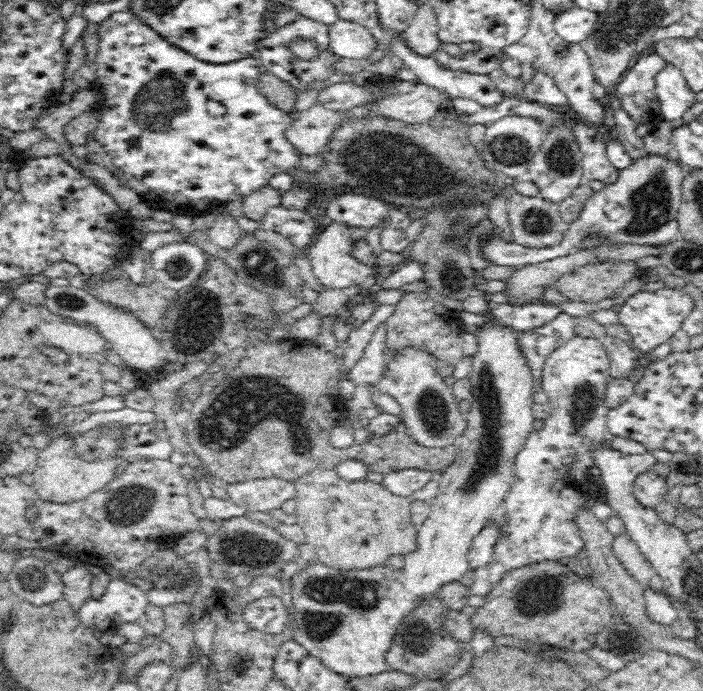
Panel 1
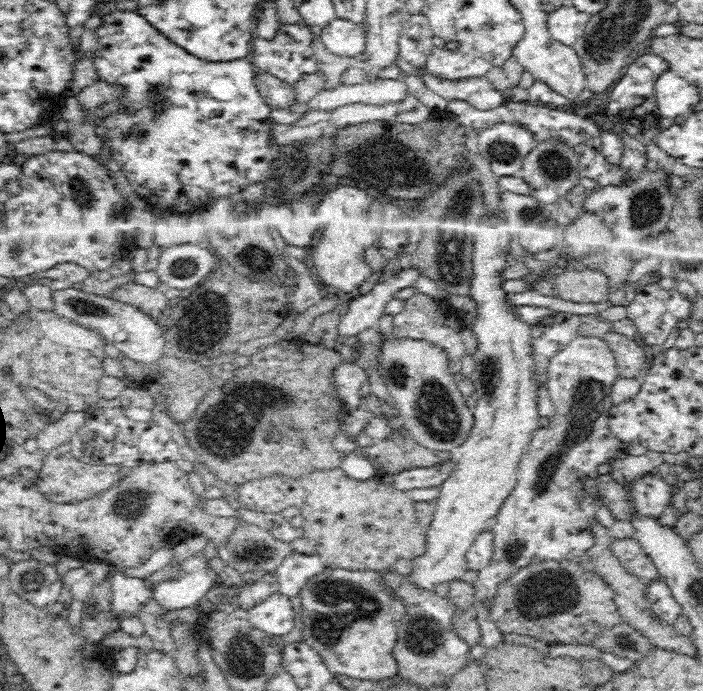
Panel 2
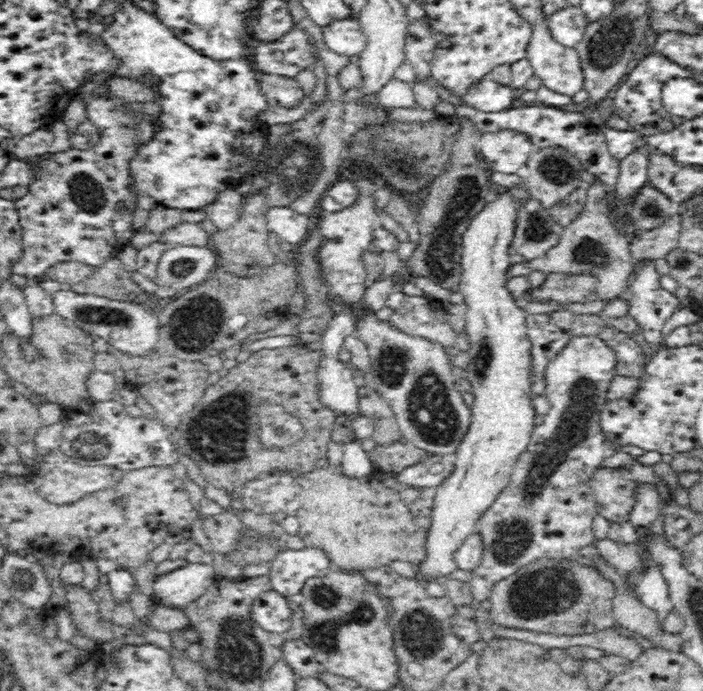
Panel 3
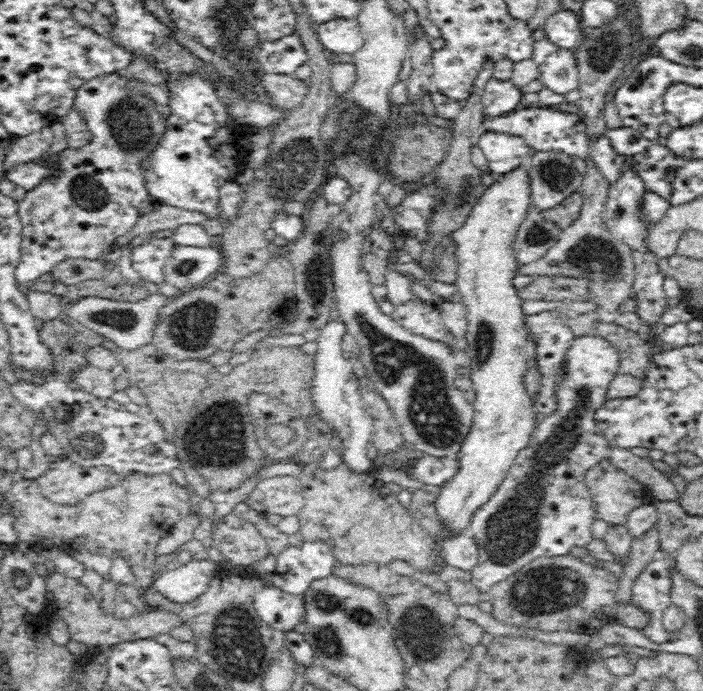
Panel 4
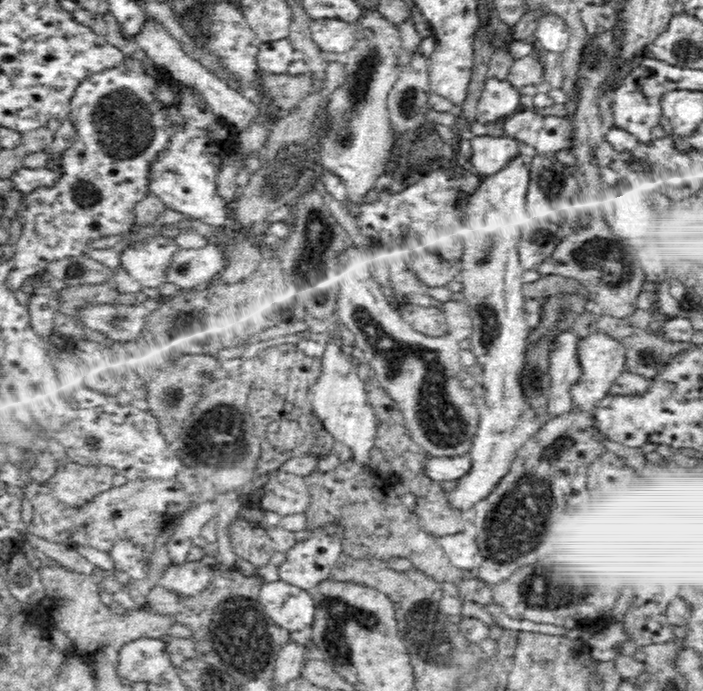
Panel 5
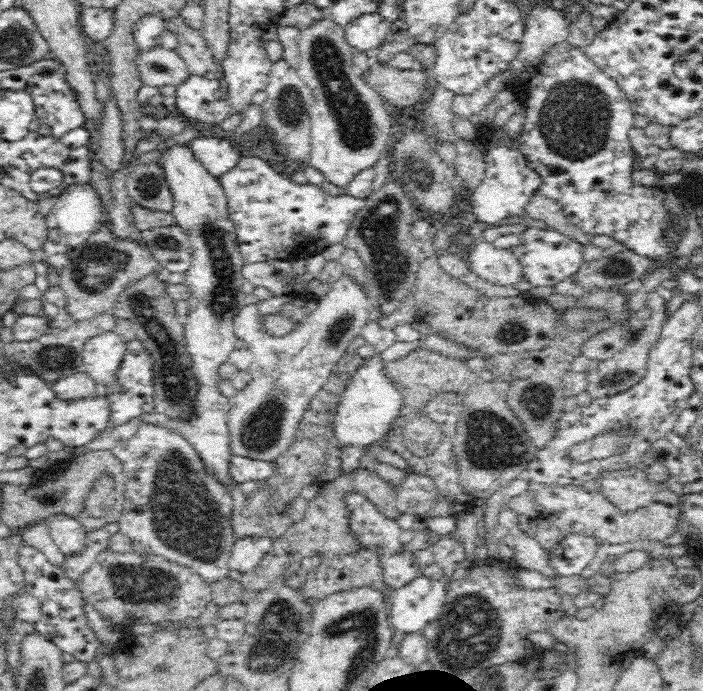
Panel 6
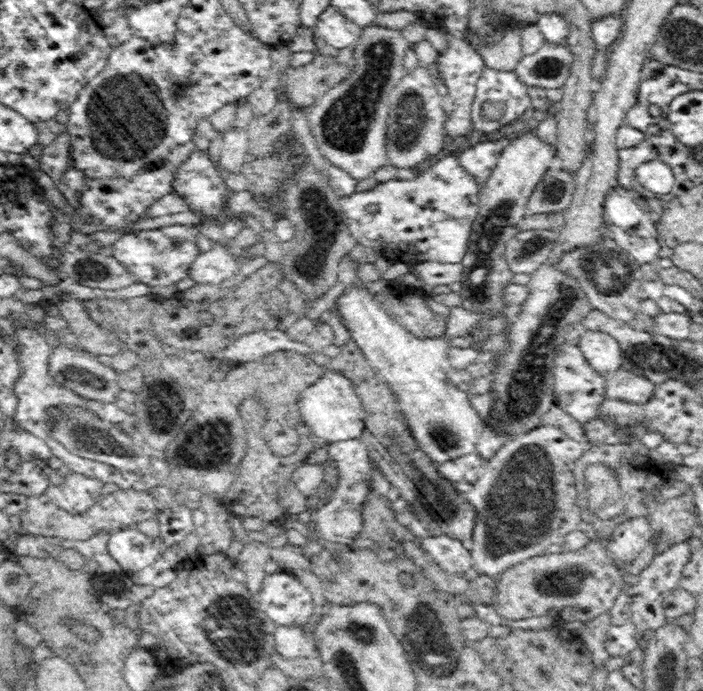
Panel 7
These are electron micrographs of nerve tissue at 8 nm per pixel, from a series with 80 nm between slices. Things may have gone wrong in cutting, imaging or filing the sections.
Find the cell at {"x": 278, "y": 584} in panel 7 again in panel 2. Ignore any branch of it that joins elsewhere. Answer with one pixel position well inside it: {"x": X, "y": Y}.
{"x": 275, "y": 615}

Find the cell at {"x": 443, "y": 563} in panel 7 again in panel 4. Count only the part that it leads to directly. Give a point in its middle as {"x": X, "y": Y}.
{"x": 460, "y": 552}

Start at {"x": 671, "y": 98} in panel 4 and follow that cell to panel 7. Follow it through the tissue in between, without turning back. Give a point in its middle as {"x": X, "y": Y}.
{"x": 690, "y": 113}

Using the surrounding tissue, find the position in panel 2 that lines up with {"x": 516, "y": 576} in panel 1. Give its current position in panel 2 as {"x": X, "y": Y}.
{"x": 521, "y": 576}

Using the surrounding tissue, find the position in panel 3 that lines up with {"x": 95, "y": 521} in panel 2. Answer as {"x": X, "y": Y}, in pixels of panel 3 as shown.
{"x": 90, "y": 521}

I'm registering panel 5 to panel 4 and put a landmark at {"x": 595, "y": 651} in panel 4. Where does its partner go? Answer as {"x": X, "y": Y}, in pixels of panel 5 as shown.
{"x": 600, "y": 650}

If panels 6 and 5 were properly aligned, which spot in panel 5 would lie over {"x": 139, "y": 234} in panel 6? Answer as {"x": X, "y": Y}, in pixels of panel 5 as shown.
{"x": 567, "y": 232}

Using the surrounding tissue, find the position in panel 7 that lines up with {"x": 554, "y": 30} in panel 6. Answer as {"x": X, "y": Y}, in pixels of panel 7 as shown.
{"x": 148, "y": 30}

